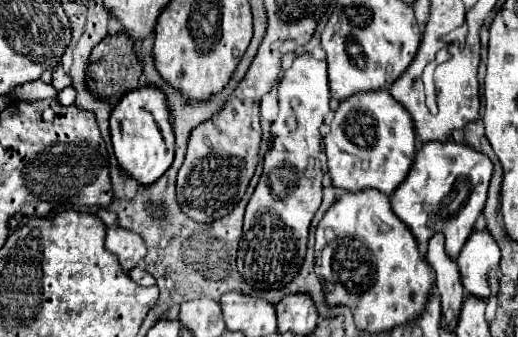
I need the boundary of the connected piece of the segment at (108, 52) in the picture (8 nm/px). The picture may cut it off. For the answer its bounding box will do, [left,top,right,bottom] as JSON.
[87,31,143,99]

